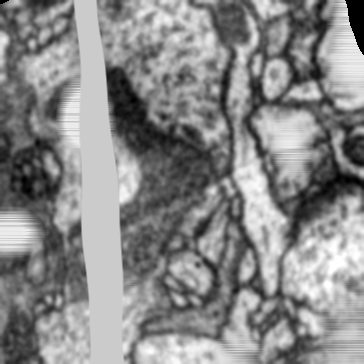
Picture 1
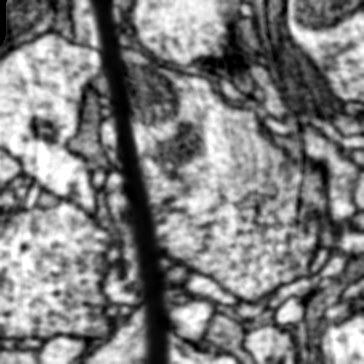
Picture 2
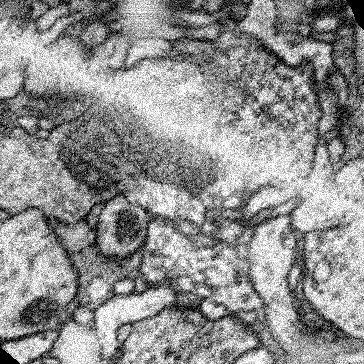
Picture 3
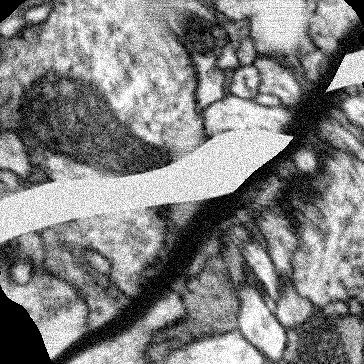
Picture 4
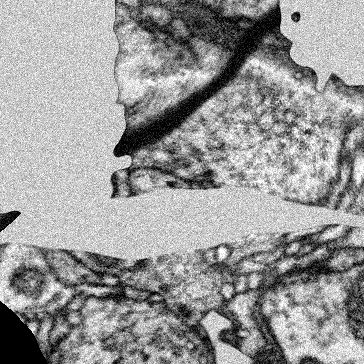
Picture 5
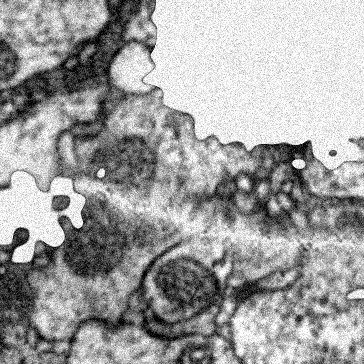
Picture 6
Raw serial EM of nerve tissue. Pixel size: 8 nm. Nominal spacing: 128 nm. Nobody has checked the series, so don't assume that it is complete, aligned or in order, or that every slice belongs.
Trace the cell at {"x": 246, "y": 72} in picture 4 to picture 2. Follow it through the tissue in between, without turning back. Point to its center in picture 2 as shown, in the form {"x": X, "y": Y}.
{"x": 188, "y": 319}

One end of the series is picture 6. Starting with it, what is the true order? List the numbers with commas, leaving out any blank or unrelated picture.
6, 5, 2, 3, 1, 4

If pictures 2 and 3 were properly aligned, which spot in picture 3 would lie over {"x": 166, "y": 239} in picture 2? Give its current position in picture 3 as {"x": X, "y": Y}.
{"x": 245, "y": 200}

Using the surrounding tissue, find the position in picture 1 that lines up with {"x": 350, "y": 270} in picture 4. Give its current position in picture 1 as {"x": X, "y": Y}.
{"x": 331, "y": 274}

